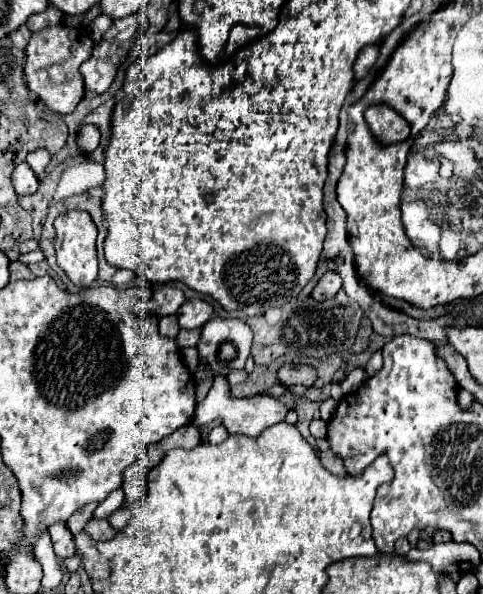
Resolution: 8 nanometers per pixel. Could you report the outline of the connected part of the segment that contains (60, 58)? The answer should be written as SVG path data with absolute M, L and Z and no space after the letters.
M63 24L47 26L35 32L25 48L25 84L45 106L59 114L69 114L85 96L83 76L79 72L81 62L85 62L93 52L93 40L77 28Z

